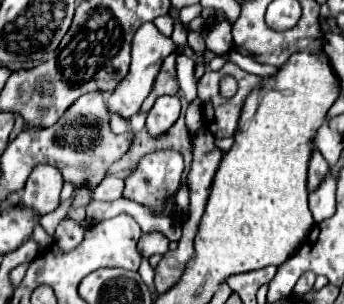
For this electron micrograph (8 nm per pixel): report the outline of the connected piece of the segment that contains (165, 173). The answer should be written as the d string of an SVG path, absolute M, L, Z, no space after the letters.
M158 149L152 151L148 155L144 155L138 163L136 169L130 171L130 175L124 177L124 191L122 197L136 201L140 205L144 205L150 211L156 213L164 213L168 199L178 191L180 187L180 179L182 179L182 171L184 171L184 159L176 149Z

